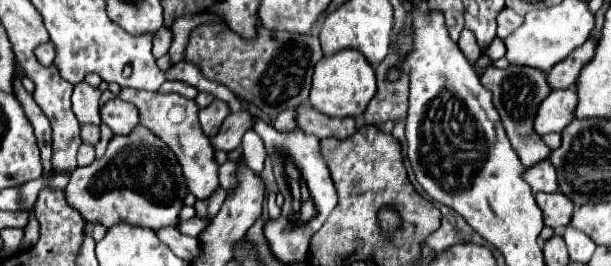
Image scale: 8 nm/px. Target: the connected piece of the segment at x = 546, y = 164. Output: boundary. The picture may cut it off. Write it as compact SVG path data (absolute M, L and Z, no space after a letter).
M541 161L533 167L529 167L525 173L525 181L531 185L533 193L539 193L539 191L553 193L559 189L555 167L551 167L551 161Z

